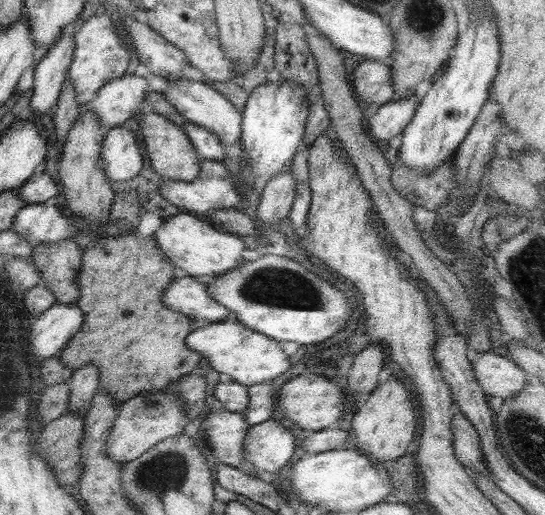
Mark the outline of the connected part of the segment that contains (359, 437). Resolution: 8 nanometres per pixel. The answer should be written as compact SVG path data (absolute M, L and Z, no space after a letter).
M387 369L379 384L373 388L365 403L353 412L350 430L353 448L367 456L373 464L379 466L382 461L393 461L406 453L405 448L417 429L417 411L413 409L409 389Z

